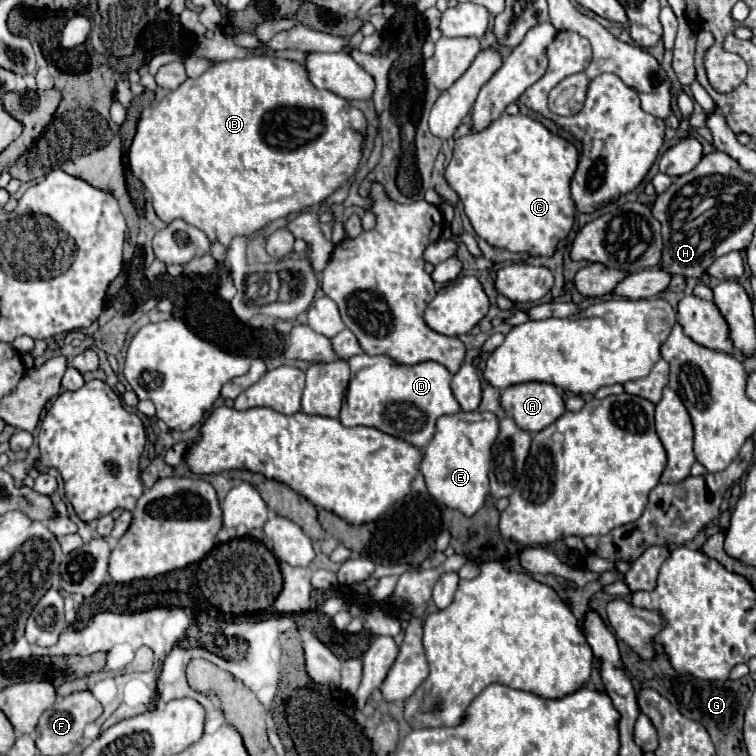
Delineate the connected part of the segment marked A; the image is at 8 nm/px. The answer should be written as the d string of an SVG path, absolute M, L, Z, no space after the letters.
M524 382L502 390L502 408L528 432L540 432L566 412L560 390L546 382Z

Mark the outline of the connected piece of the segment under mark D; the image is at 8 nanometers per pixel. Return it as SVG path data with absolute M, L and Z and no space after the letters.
M368 354L352 356L348 362L352 378L339 414L344 426L370 426L422 450L434 436L434 422L444 414L460 410L450 390L452 374L438 362L394 366L388 356Z

